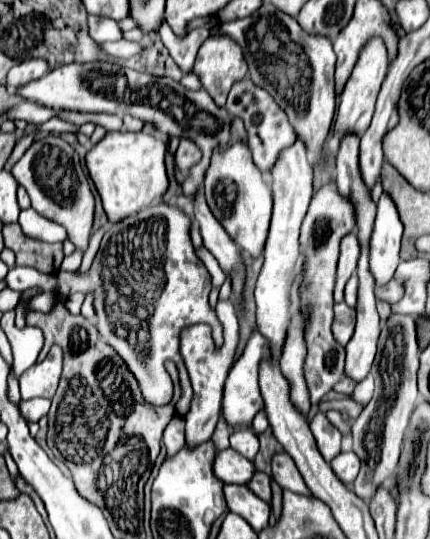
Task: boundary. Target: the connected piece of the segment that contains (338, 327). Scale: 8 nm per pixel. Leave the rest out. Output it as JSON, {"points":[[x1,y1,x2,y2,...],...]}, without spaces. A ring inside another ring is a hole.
{"points":[[345,301,335,305,335,321,333,321,333,335,341,345,347,345,355,331,355,309,349,307]]}

